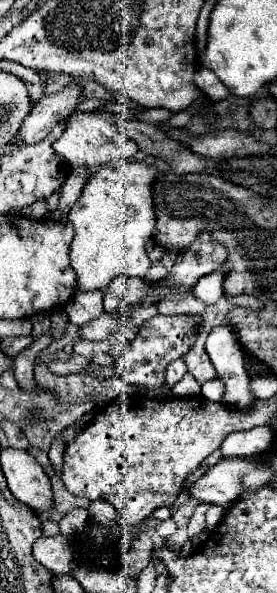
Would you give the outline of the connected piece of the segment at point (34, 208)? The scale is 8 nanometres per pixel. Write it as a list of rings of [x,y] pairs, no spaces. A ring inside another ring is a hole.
[[[36,201],[36,203],[32,203],[30,207],[22,209],[22,213],[24,213],[26,217],[34,217],[34,219],[44,217],[48,211],[50,211],[50,209],[48,209],[48,203],[46,203],[46,201]]]

